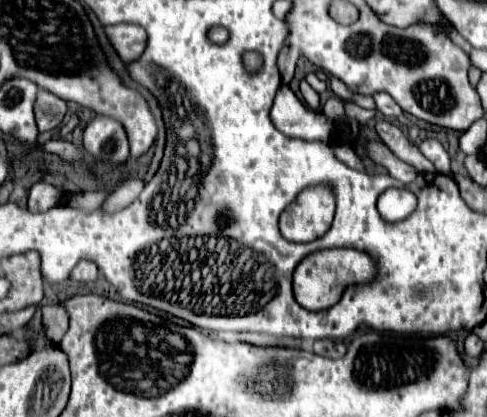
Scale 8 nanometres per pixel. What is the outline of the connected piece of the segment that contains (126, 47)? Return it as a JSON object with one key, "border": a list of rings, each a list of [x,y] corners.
{"border":[[[120,23],[120,25],[108,25],[104,27],[104,31],[124,63],[132,63],[136,57],[142,55],[146,47],[146,31],[140,25]]]}

